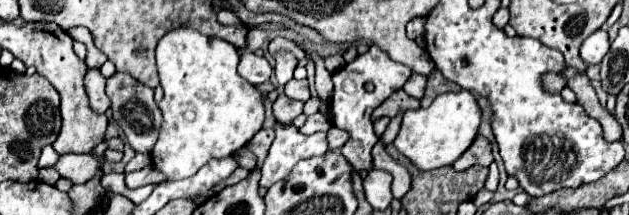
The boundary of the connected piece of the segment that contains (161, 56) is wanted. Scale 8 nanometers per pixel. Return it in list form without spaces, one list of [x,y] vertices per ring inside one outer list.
[[[179,26],[157,42],[155,60],[165,96],[157,104],[163,124],[151,150],[151,160],[167,180],[189,178],[205,162],[231,156],[261,130],[265,120],[263,94],[237,74],[239,52],[227,40]]]

